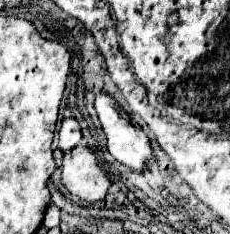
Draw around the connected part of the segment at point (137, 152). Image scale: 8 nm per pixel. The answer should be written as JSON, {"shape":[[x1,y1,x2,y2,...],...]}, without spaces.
{"shape":[[106,92,96,94,94,108,108,138,110,154,124,166,142,170,152,160,152,146,144,130,136,126,126,110]]}

